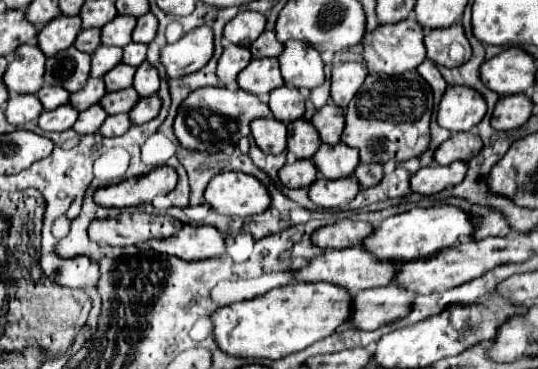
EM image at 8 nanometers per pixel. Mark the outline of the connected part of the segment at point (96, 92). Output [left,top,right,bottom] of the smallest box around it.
[69,77,107,111]

